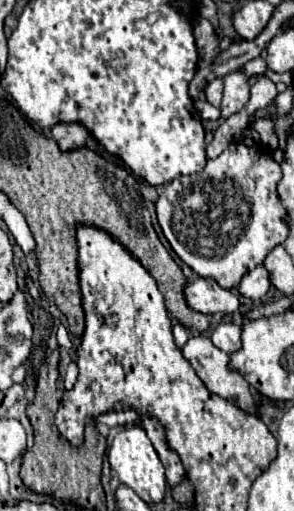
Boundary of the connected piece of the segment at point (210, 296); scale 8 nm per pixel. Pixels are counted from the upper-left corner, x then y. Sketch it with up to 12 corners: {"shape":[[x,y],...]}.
{"shape":[[196,278],[184,290],[192,310],[234,314],[240,300],[216,280]]}

